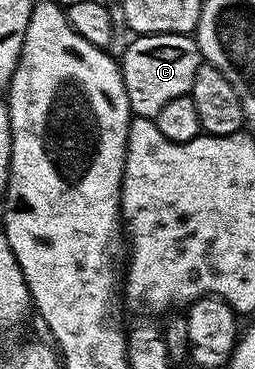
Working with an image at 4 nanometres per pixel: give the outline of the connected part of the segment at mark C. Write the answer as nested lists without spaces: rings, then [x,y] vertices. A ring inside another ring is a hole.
[[[140,34],[131,39],[122,54],[120,84],[126,90],[131,115],[154,119],[164,104],[190,93],[204,59],[189,34]]]

